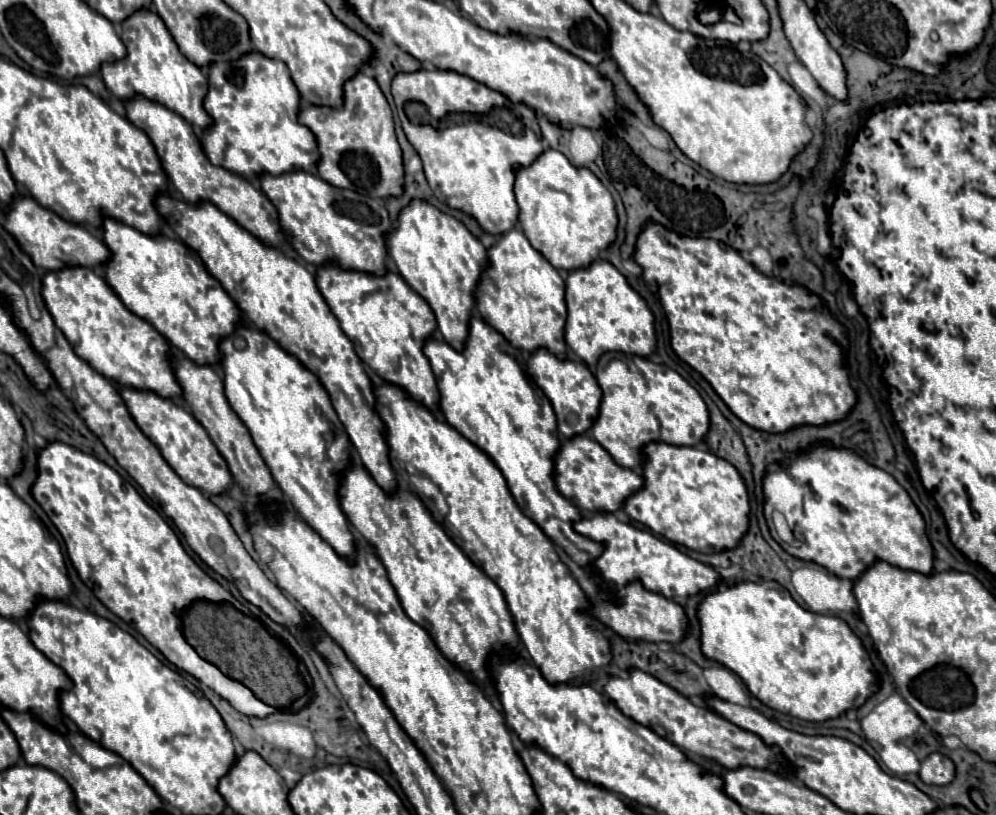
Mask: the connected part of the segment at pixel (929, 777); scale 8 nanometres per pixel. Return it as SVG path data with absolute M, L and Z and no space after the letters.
M930 753L922 761L920 779L928 785L946 785L954 779L954 763L942 753Z

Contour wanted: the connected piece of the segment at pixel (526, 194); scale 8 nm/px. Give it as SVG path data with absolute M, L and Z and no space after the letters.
M546 149L528 167L516 165L518 221L530 245L556 269L588 267L616 237L616 211L608 189L586 167L574 167L560 151Z

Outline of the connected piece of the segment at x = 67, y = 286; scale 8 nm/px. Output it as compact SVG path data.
M64 267L44 273L44 303L56 327L70 341L78 357L88 361L100 375L122 387L154 391L162 397L180 397L182 391L170 367L166 339L144 319L124 307L110 285L88 267Z

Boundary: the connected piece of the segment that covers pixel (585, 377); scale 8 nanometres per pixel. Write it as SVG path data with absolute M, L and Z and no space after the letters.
M536 349L528 359L528 373L536 381L536 385L544 391L544 395L550 399L558 419L558 431L564 437L582 435L592 427L594 419L598 417L602 391L584 363L572 359L560 359L546 349Z

